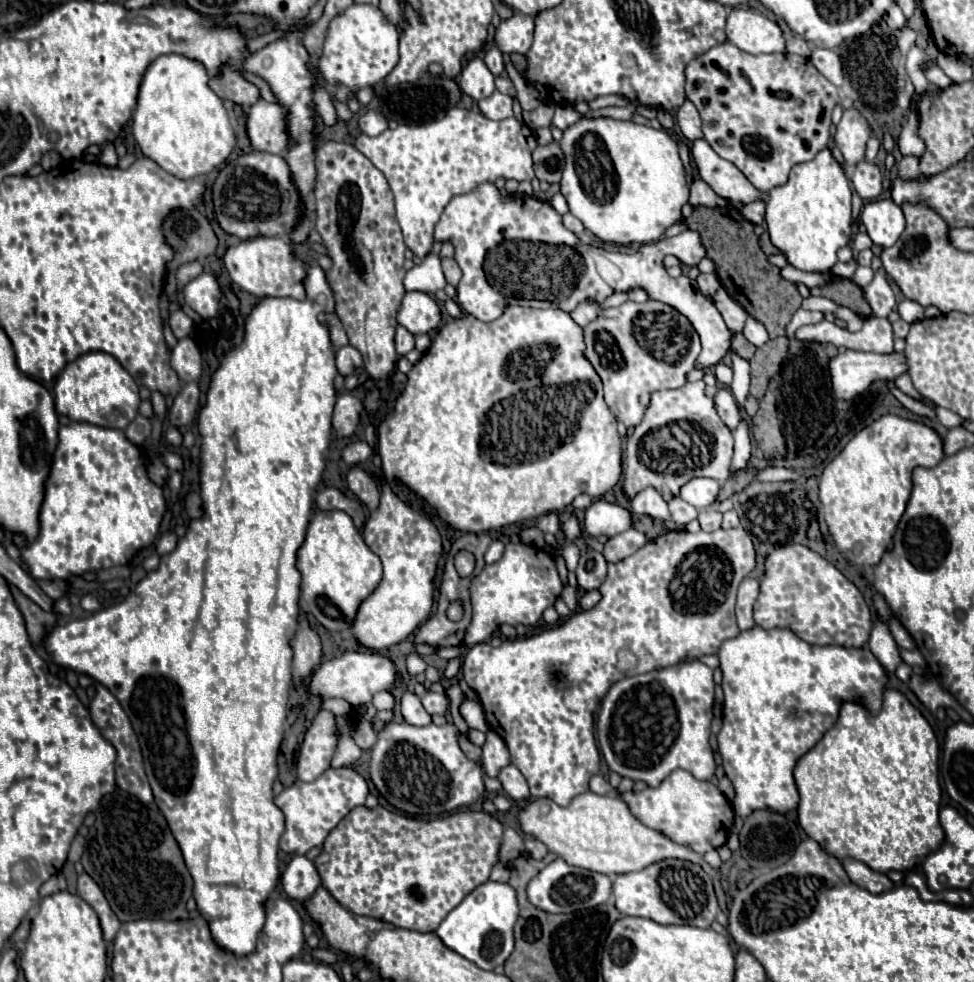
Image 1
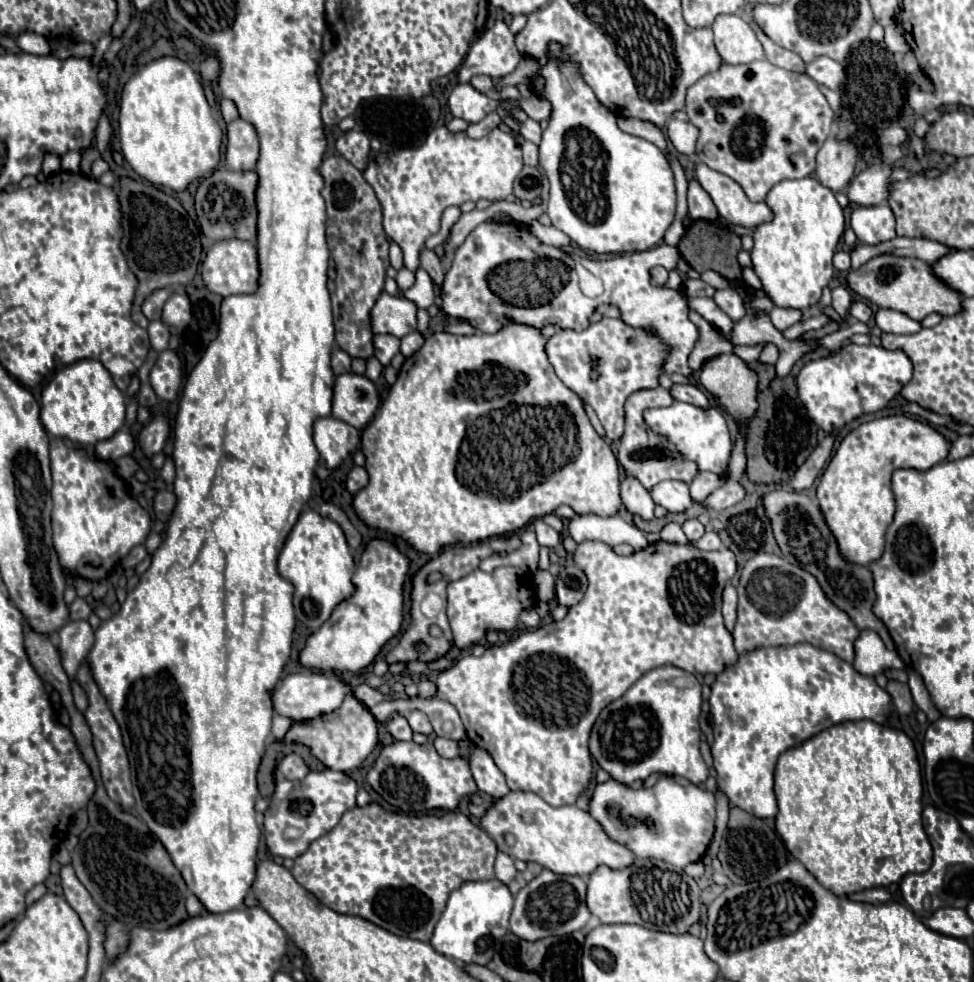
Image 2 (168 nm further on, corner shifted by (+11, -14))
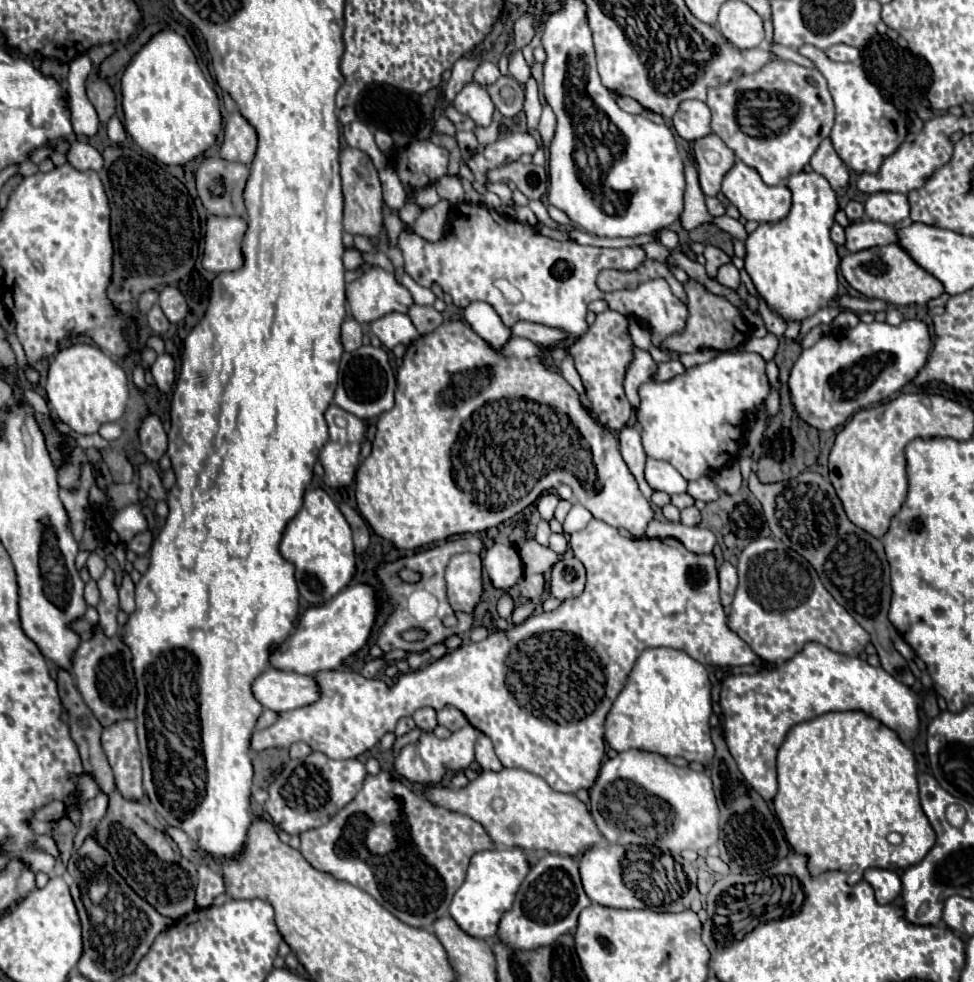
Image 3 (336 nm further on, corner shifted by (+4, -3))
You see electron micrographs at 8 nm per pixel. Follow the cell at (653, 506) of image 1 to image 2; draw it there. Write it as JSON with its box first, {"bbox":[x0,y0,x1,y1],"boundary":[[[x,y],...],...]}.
{"bbox":[620,476,654,520],"boundary":[[[624,476],[622,482],[620,482],[620,490],[622,490],[622,502],[624,502],[628,512],[638,514],[644,520],[654,518],[652,496],[648,494],[648,490],[644,490],[644,486],[642,486],[642,482],[638,478]]]}

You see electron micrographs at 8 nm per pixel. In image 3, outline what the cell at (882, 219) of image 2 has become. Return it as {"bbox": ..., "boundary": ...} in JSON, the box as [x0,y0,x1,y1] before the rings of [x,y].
{"bbox":[865,193,909,225],"boundary":[[[873,193],[865,201],[865,215],[871,221],[899,225],[909,217],[907,195],[903,193]]]}

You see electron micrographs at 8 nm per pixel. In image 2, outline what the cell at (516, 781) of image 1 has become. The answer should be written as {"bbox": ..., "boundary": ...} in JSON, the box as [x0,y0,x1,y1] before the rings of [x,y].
{"bbox":[470,748,510,798],"boundary":[[[474,748],[470,756],[470,770],[480,792],[490,794],[492,798],[502,798],[510,792],[506,786],[504,774],[498,770],[498,766],[494,764],[492,756],[486,750]]]}

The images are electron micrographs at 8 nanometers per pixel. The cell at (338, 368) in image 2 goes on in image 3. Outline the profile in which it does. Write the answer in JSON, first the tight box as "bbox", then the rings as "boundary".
{"bbox":[341,319,363,351],"boundary":[[[347,319],[341,325],[341,343],[343,343],[343,349],[345,351],[359,349],[361,347],[361,337],[363,337],[361,325],[355,319]]]}

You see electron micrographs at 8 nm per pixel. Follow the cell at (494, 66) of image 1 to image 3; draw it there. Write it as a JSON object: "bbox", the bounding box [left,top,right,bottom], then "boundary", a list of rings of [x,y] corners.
{"bbox":[473,61,501,87],"boundary":[[[483,61],[483,63],[477,67],[477,71],[475,71],[475,75],[473,75],[473,81],[477,81],[477,83],[483,85],[483,87],[487,87],[487,85],[495,83],[499,77],[501,77],[499,67],[497,67],[495,63],[491,63],[491,61]]]}

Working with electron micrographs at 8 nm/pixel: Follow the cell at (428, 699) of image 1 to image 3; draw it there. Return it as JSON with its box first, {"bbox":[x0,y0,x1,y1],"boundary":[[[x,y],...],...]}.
{"bbox":[413,707,437,731],"boundary":[[[423,707],[423,709],[417,709],[413,713],[413,719],[417,723],[417,727],[421,731],[433,731],[437,727],[437,717],[435,717],[435,709],[431,707]]]}

